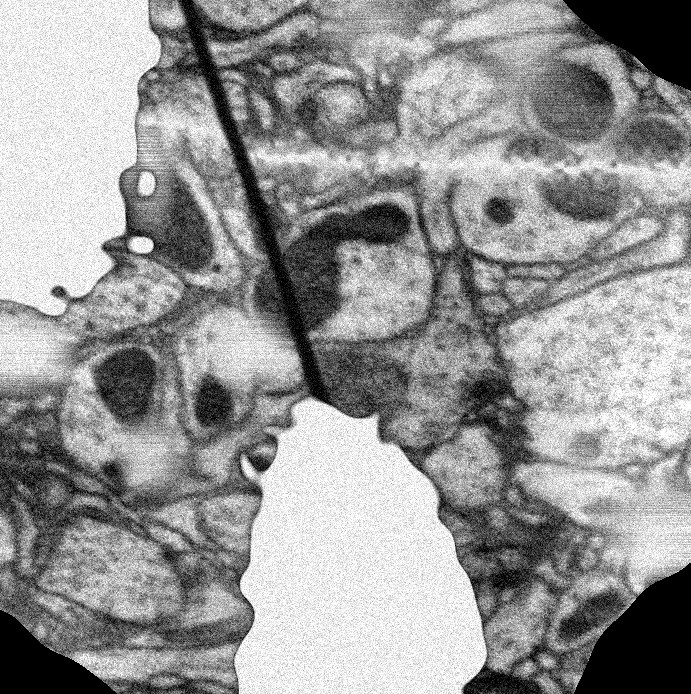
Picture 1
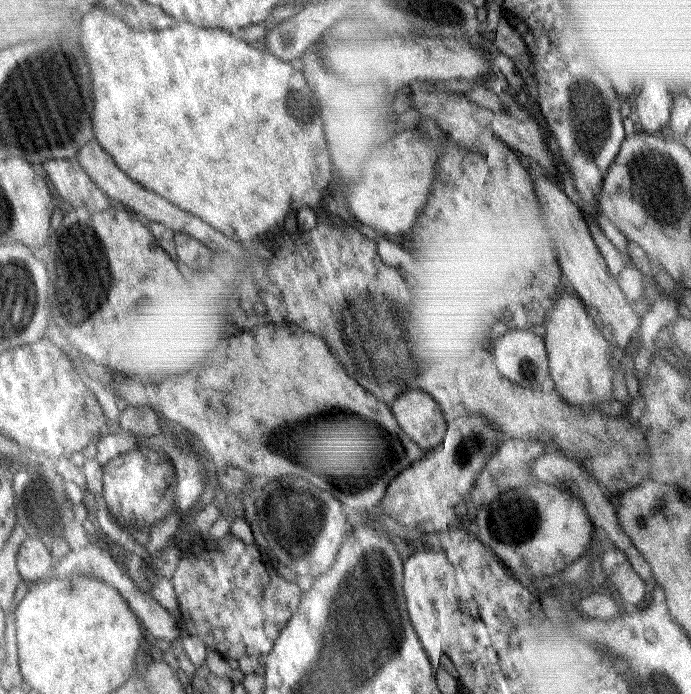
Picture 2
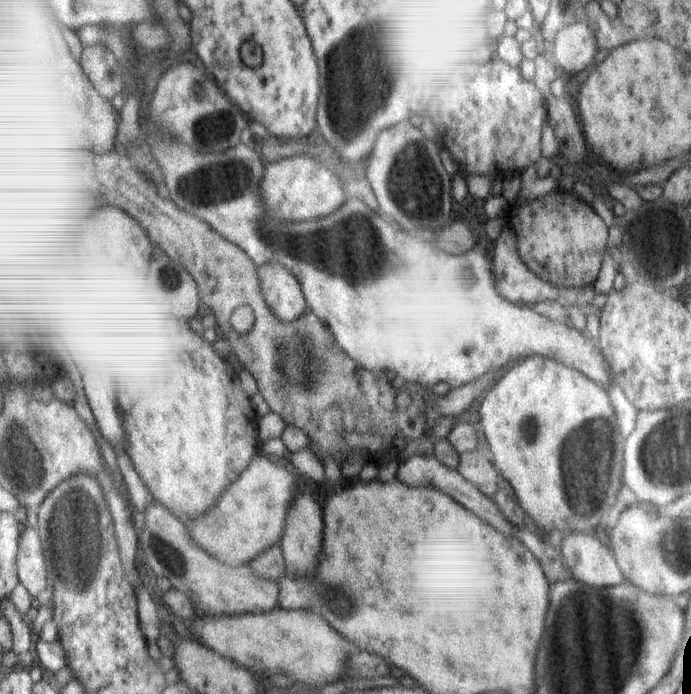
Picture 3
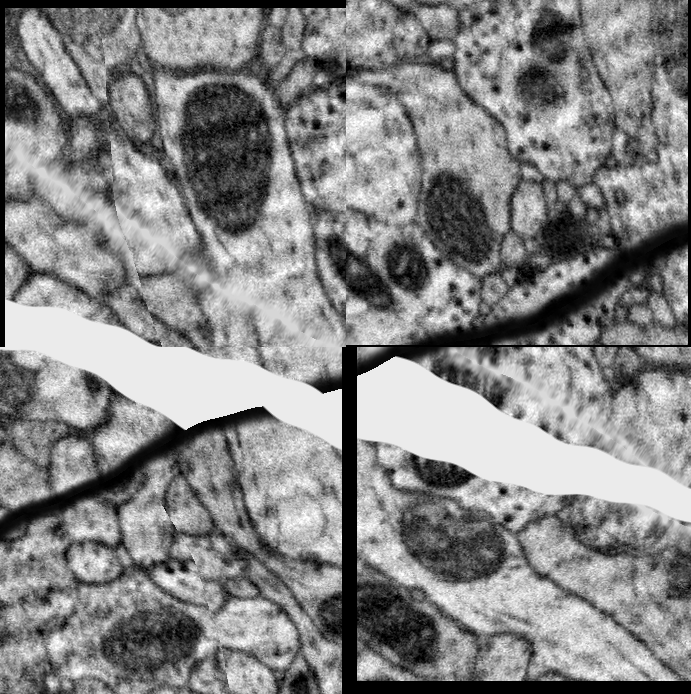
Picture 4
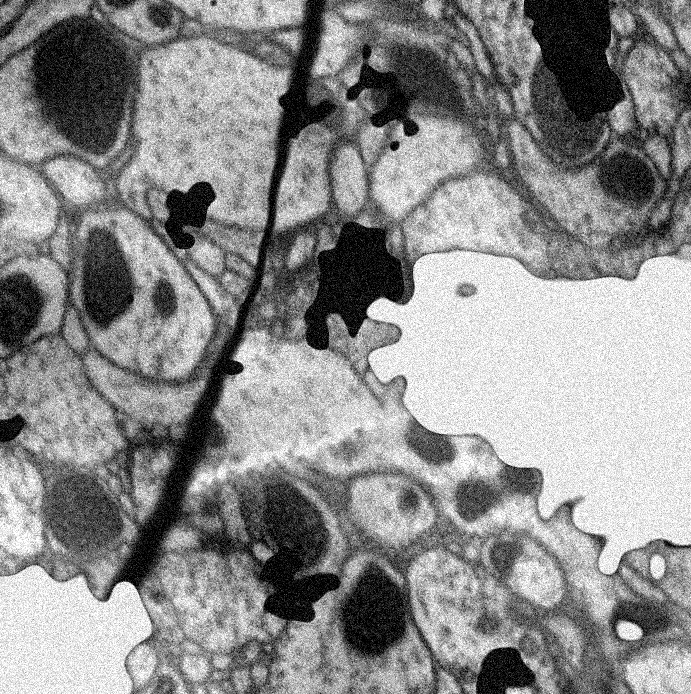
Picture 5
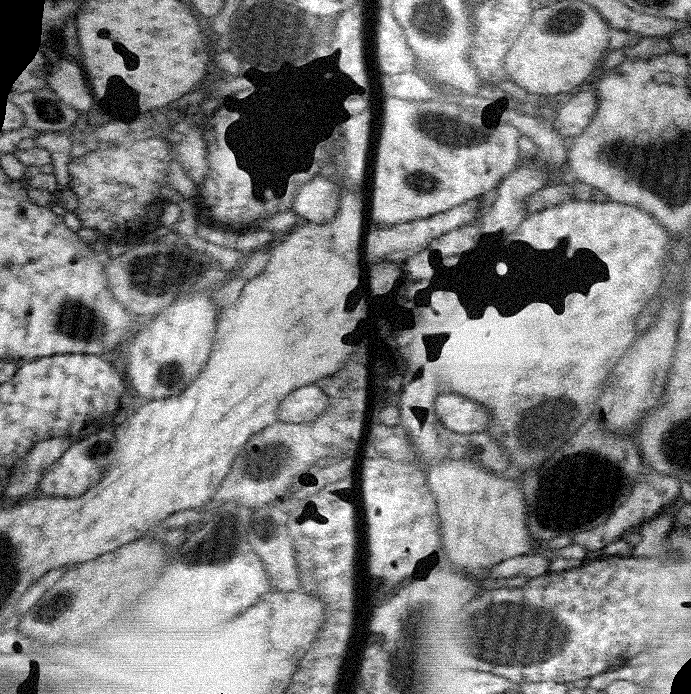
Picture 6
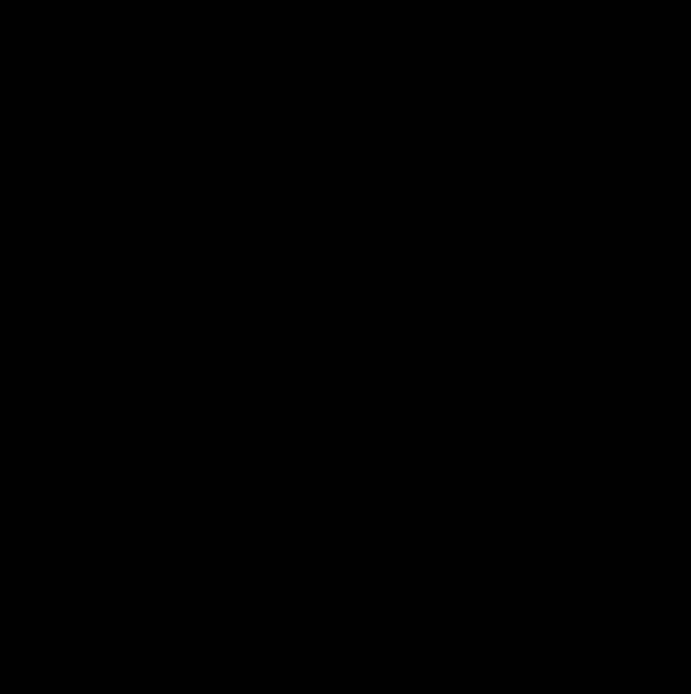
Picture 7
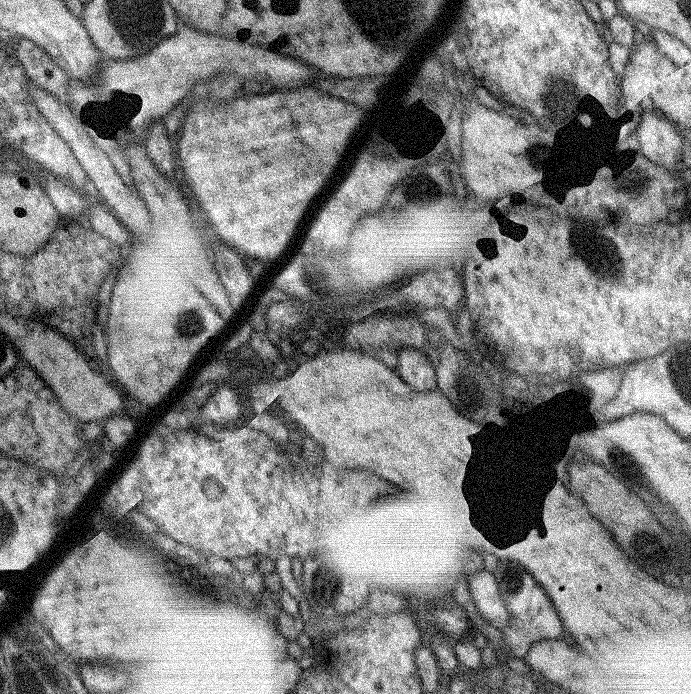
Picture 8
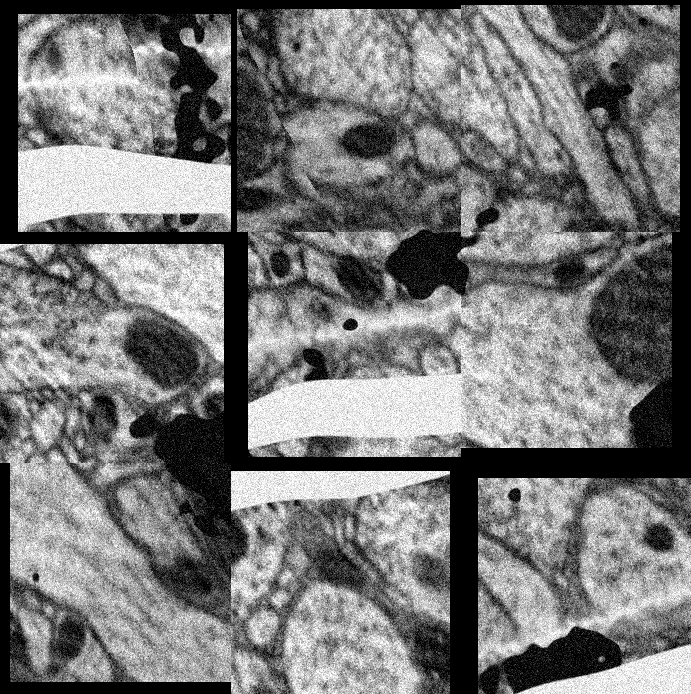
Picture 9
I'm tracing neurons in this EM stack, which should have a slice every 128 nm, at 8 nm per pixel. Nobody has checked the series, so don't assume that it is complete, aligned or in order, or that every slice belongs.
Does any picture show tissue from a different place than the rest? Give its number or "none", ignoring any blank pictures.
4

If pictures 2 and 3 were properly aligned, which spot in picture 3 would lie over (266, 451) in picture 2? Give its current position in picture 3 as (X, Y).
(437, 267)

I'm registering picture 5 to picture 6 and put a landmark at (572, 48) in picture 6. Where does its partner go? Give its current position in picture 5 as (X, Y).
(3, 187)

